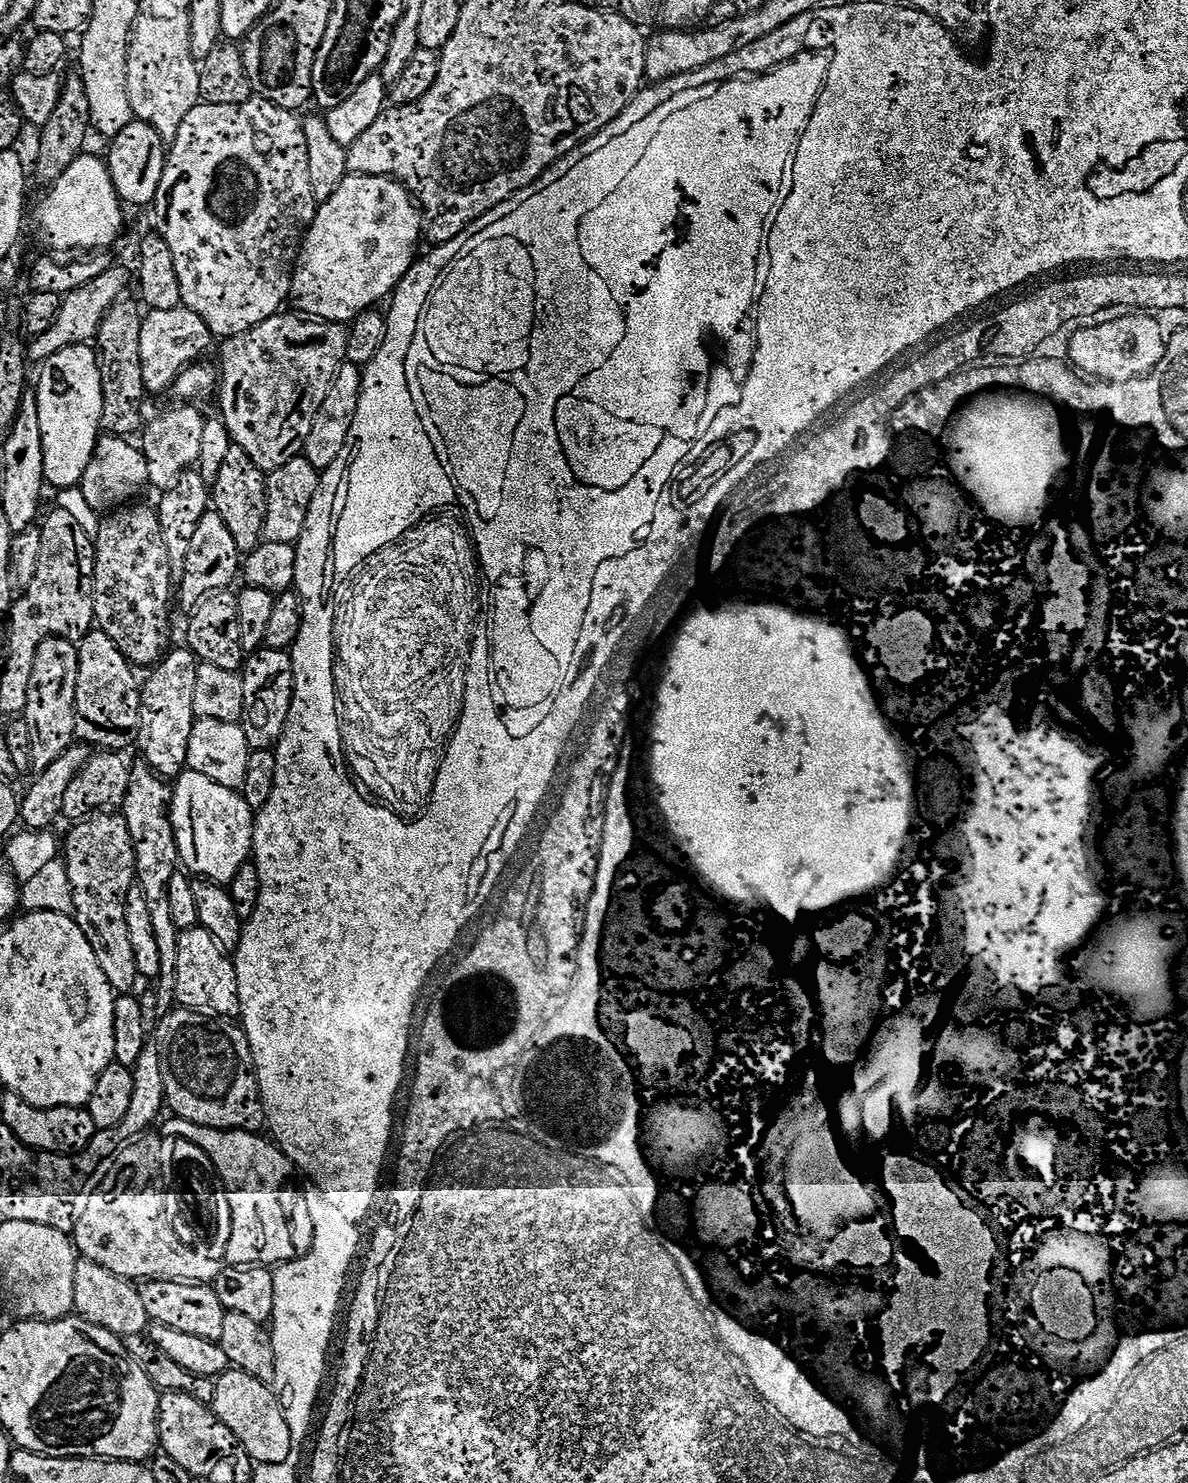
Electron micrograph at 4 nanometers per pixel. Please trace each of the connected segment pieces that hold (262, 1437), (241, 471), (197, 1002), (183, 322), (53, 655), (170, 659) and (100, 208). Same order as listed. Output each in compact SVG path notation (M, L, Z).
M229 1370L215 1381L214 1393L216 1392L216 1401L211 1402L210 1408L215 1412L223 1423L233 1431L237 1441L244 1446L247 1459L259 1464L282 1464L289 1459L287 1457L294 1449L294 1443L291 1436L289 1419L285 1416L285 1405L276 1401L276 1396L259 1380L256 1376L251 1376L248 1372L235 1372Z
M233 443L227 450L212 489L212 506L234 535L241 555L249 556L262 543L267 510L267 475L252 463L240 444Z
M197 926L179 935L179 954L175 982L175 1001L190 1010L210 1006L217 1015L239 1017L242 1011L242 984L227 953L204 927Z
M192 306L172 310L154 309L143 317L143 321L148 324L148 328L140 325L140 331L144 333L144 351L140 353L142 378L148 376L144 384L152 384L152 388L162 388L168 392L184 369L196 364L203 357L200 355L211 346L213 325L207 319L200 324L204 316L196 320L200 312L192 316L194 311L196 308Z
M52 637L39 646L33 668L34 677L29 682L24 718L32 725L32 768L38 772L46 770L74 745L78 726L80 727L80 719L76 710L80 654L79 647L74 642L72 644L70 640L65 637Z
M173 647L155 669L152 680L143 683L143 706L145 717L136 735L136 742L146 754L160 754L160 765L179 769L190 750L192 732L198 715L195 712L196 669L198 657L191 648Z
M90 152L83 153L80 155L59 178L57 178L49 187L50 192L45 196L40 210L38 212L38 236L41 242L46 245L47 249L51 251L64 251L66 249L77 249L77 250L108 250L111 249L111 244L115 242L120 236L120 231L124 228L124 210L125 205L122 203L119 194L116 192L115 182L112 180L111 170L109 165L99 160L98 157L90 155Z

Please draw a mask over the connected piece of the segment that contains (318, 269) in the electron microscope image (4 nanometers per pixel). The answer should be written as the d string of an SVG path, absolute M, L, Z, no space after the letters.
M348 174L325 204L323 216L316 224L316 231L312 232L309 256L292 281L294 304L296 300L295 307L309 318L347 325L357 316L375 309L379 300L387 301L402 282L403 276L411 270L412 264L416 263L420 228L422 232L422 212L413 193L392 176Z

